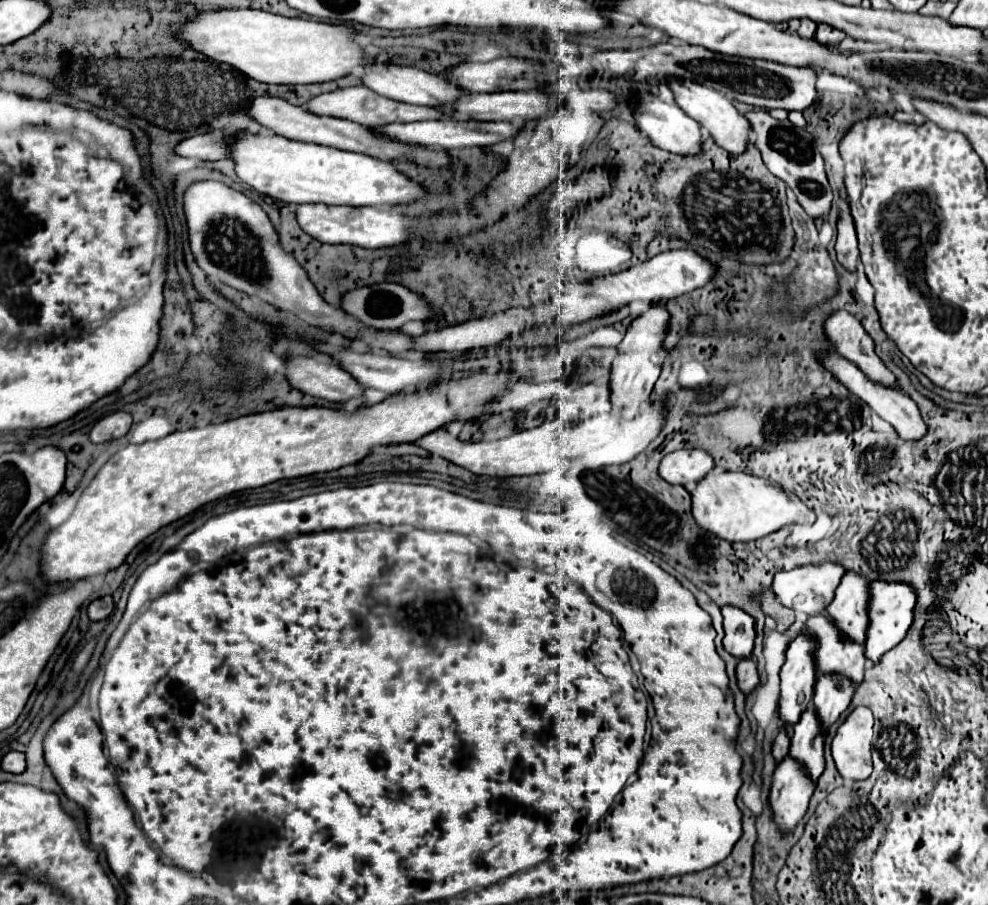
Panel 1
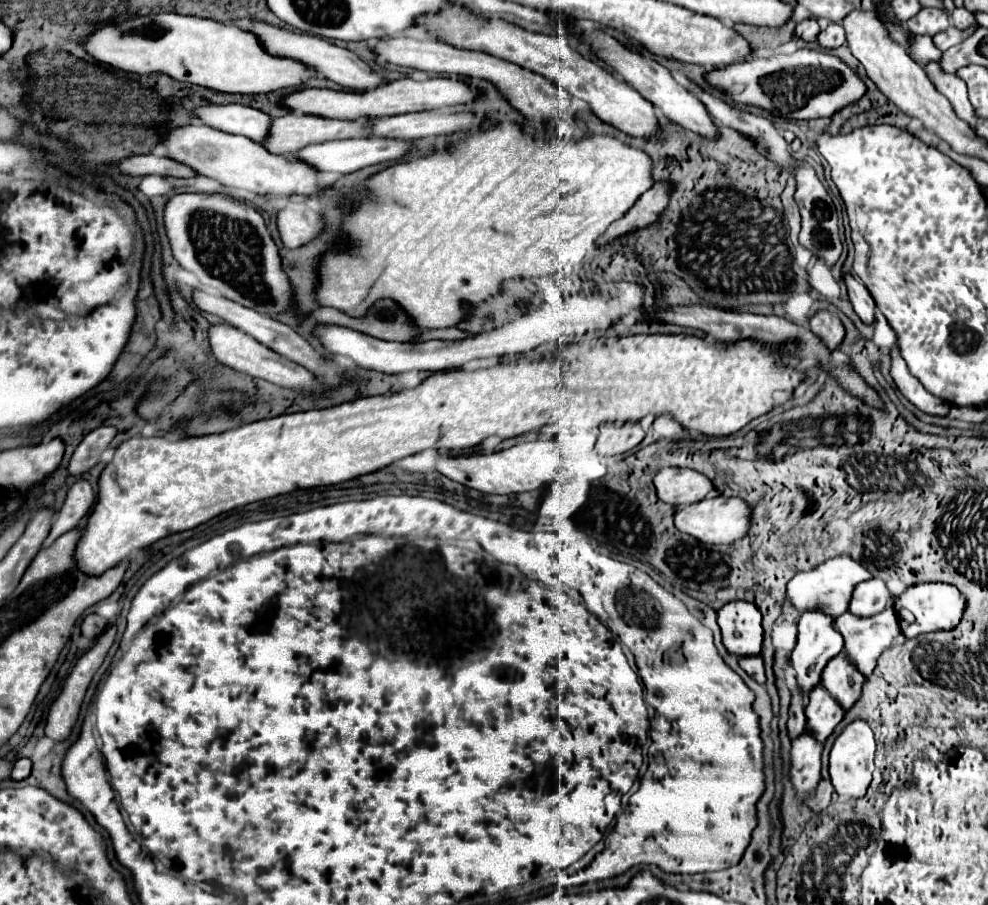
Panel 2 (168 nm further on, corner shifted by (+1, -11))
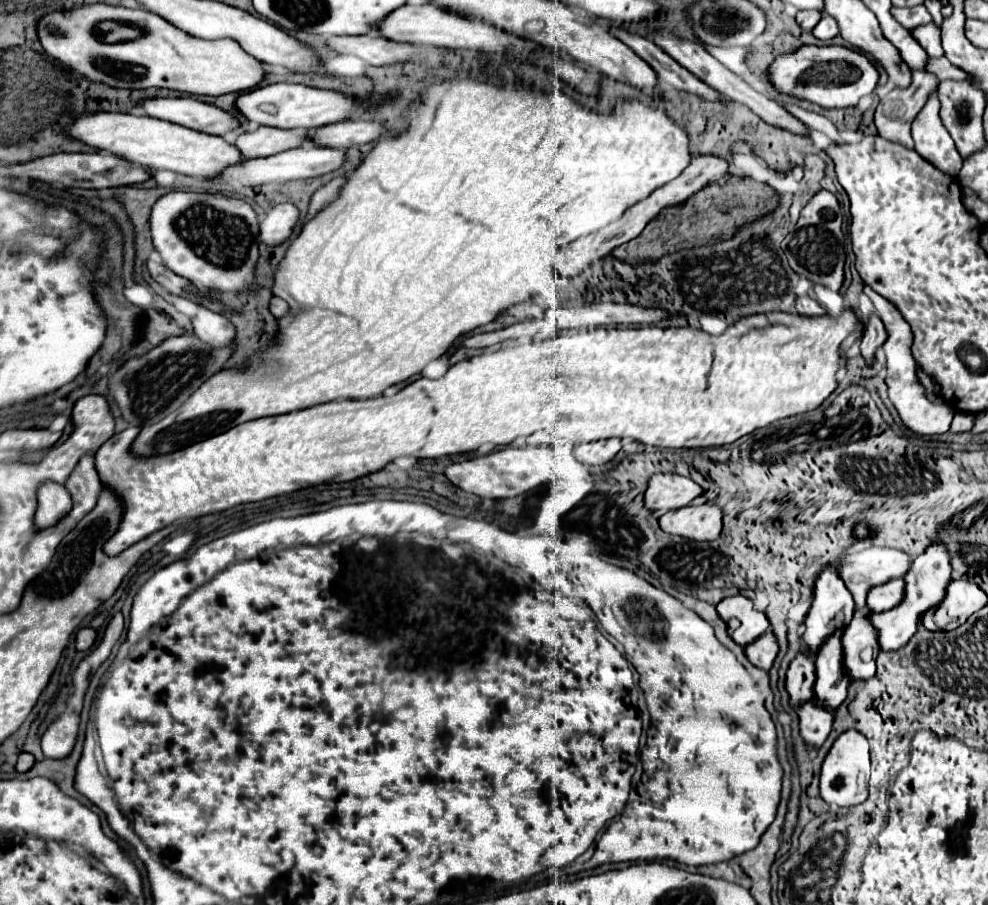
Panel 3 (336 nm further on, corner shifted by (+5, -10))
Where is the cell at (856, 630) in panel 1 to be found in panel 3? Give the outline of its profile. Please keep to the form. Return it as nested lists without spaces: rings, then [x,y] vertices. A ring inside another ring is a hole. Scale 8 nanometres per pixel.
[[[901,578],[891,580],[887,584],[873,586],[873,590],[869,590],[867,606],[873,612],[885,612],[885,610],[891,610],[893,606],[897,606],[903,596],[905,596],[905,582]]]

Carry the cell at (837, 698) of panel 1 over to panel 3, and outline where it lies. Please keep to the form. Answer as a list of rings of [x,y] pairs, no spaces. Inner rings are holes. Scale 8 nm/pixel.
[[[863,606],[855,610],[853,620],[843,632],[843,650],[845,650],[845,668],[853,680],[871,678],[875,674],[875,658],[881,652],[877,642],[877,630],[869,622],[871,610]]]

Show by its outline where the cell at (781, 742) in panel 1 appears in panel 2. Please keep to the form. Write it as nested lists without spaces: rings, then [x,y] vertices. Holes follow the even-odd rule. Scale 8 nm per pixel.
[[[799,691],[793,693],[793,701],[789,707],[789,721],[787,721],[787,731],[789,731],[789,739],[797,739],[797,735],[801,735],[801,731],[805,731],[805,713],[803,713],[803,697]]]

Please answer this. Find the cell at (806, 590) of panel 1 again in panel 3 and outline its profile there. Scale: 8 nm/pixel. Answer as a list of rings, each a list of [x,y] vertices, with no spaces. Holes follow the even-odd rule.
[[[865,546],[863,550],[857,550],[857,552],[851,552],[851,554],[845,554],[839,558],[839,564],[841,564],[839,574],[845,580],[845,586],[851,590],[855,606],[861,608],[865,604],[869,588],[885,584],[895,578],[903,578],[909,572],[911,562],[913,562],[913,558],[903,550],[889,548],[889,546]]]

